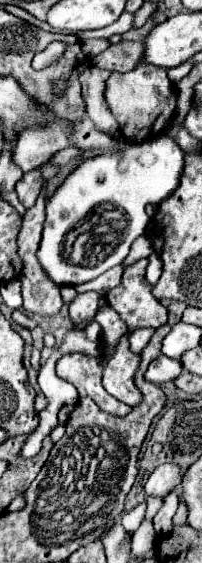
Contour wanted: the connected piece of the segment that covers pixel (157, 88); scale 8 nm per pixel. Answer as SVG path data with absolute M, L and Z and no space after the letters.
M142 64L132 72L112 72L106 82L106 102L120 124L124 140L136 142L136 136L156 136L156 132L160 132L164 124L168 126L176 110L176 90L174 84L168 80L164 68L158 68L154 64Z

